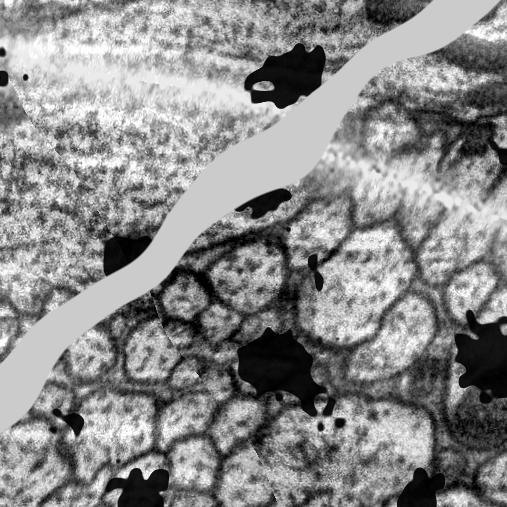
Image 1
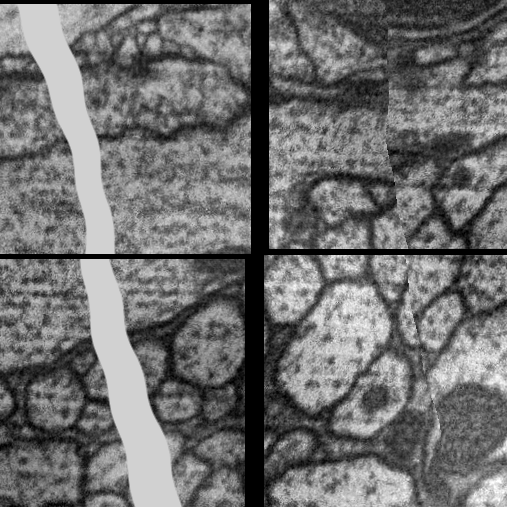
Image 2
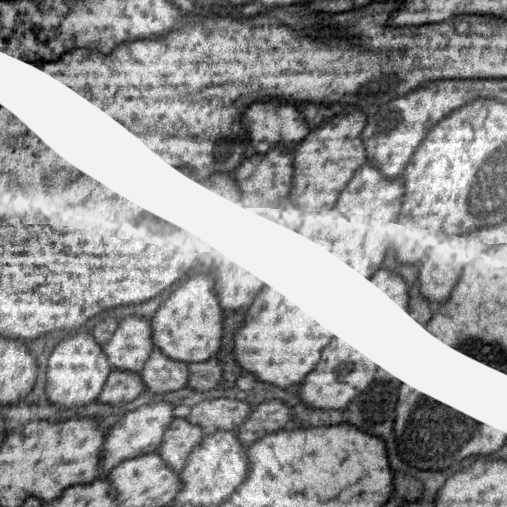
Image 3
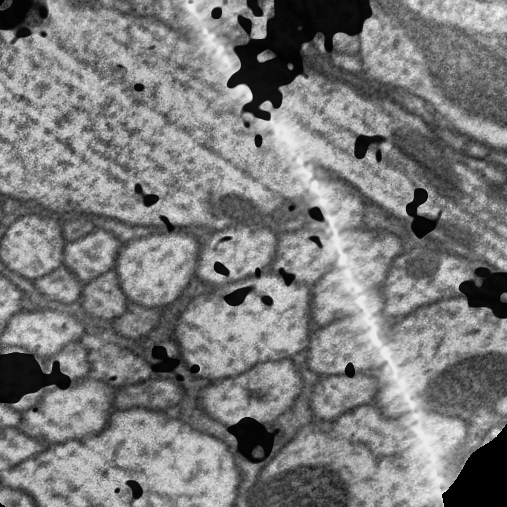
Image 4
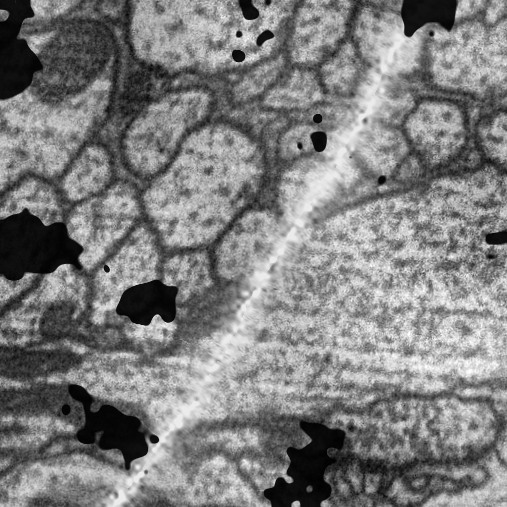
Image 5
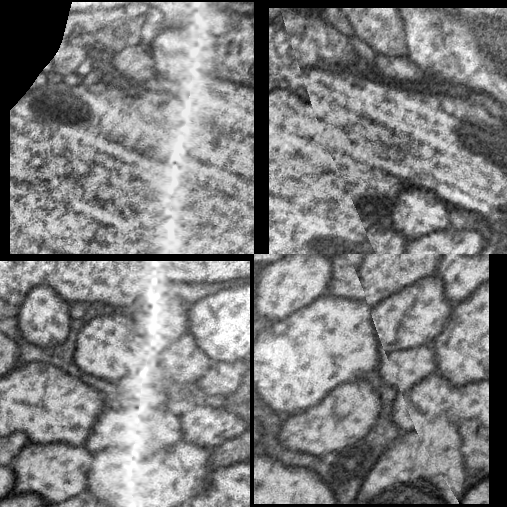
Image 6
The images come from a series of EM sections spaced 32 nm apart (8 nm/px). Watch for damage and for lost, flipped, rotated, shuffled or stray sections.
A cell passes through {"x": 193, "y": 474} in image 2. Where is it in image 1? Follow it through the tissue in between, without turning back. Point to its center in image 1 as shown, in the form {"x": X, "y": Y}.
{"x": 216, "y": 385}

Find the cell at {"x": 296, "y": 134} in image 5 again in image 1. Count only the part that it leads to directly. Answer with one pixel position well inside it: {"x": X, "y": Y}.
{"x": 259, "y": 328}

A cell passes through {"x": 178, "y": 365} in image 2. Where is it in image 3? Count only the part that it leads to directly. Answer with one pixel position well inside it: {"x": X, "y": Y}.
{"x": 188, "y": 331}

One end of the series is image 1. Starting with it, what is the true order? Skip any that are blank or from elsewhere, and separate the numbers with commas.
1, 5, 6, 4, 3, 2

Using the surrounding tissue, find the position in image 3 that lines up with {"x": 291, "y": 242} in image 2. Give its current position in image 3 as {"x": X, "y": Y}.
{"x": 214, "y": 170}

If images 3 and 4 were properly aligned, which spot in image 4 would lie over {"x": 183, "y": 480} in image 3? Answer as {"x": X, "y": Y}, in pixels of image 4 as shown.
{"x": 49, "y": 401}

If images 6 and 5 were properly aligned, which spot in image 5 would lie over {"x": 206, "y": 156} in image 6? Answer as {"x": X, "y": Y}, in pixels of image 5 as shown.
{"x": 404, "y": 317}

